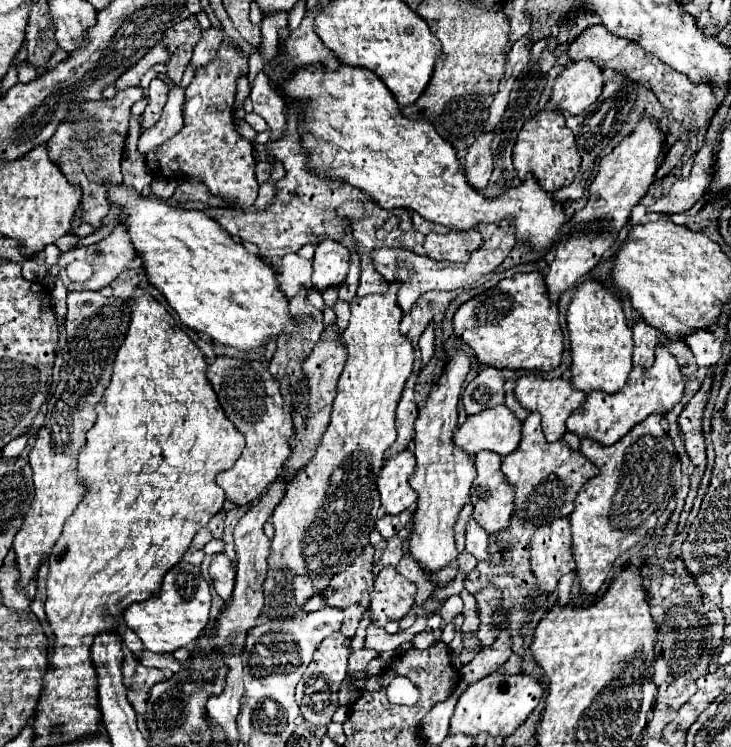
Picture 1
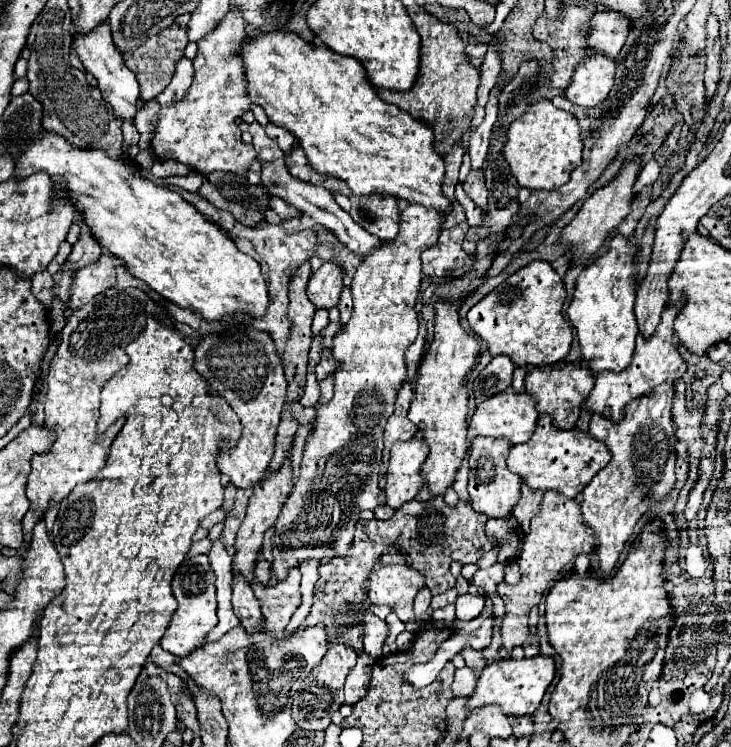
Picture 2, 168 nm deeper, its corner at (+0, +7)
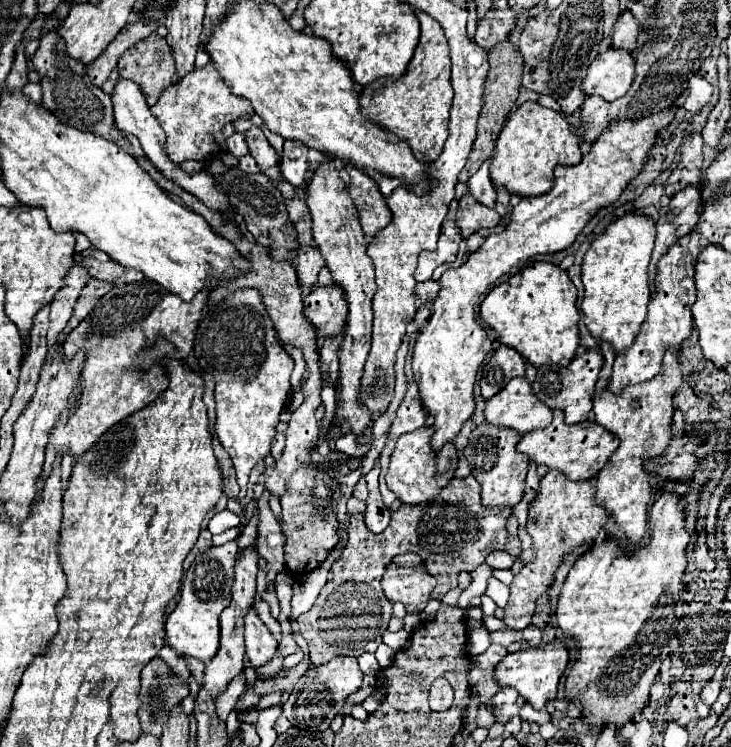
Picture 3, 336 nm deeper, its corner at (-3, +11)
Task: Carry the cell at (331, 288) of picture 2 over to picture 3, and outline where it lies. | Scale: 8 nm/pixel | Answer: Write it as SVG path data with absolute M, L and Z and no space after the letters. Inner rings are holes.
M337 285L317 287L303 299L303 313L317 337L337 337L345 327L347 301Z

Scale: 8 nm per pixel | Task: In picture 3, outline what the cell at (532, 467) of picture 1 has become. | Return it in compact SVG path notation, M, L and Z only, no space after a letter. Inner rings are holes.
M555 409L553 411L553 421L545 429L535 429L527 435L521 437L517 449L519 453L525 453L527 457L535 459L537 465L545 465L549 469L559 469L565 473L567 479L571 481L587 481L593 479L609 461L613 451L619 447L619 439L601 427L595 421L583 421L575 425L567 425L563 419L563 411Z

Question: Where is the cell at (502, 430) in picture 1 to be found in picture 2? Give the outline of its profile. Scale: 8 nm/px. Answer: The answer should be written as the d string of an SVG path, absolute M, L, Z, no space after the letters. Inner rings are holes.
M512 387L506 389L504 393L498 393L496 397L480 403L470 419L470 429L476 431L476 435L484 435L484 437L504 437L508 439L512 445L516 443L524 443L532 437L534 427L536 427L536 417L540 413L536 411L536 401L534 397L530 397L528 393L514 393Z

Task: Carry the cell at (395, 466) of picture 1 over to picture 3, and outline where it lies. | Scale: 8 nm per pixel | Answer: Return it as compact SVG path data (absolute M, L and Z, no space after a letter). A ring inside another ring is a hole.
M419 427L403 437L399 437L393 457L391 457L391 465L387 471L387 487L397 495L397 499L401 503L407 505L419 505L425 501L431 501L433 497L439 495L439 491L453 479L453 473L437 473L437 455L431 449L431 437L433 437L435 429L433 427Z

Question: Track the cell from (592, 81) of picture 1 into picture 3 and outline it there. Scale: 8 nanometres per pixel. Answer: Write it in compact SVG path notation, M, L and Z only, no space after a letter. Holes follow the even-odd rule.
M609 47L587 69L583 91L587 95L599 95L605 101L615 101L629 91L633 79L635 57L625 49Z

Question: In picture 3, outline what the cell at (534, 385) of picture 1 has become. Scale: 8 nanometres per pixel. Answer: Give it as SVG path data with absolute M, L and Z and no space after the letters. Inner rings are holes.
M587 349L585 353L577 355L567 367L557 365L543 365L537 369L537 379L533 383L535 395L551 409L563 409L567 423L581 423L589 417L593 407L595 383L599 379L599 371L603 367L603 355L599 349Z

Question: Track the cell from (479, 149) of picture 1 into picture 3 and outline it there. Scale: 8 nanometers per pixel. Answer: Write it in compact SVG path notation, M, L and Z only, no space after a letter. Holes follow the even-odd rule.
M465 195L461 201L459 201L459 211L457 211L457 219L455 223L459 225L461 229L461 237L467 239L471 233L487 227L497 227L499 223L499 213L495 209L489 209L481 203L477 203L473 199L473 195Z

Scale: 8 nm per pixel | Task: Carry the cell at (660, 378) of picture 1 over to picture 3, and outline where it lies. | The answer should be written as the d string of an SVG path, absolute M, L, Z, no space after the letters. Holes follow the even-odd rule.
M689 235L681 237L675 245L669 247L669 251L659 259L657 263L657 277L655 277L655 293L651 295L649 301L649 313L633 341L633 345L621 353L617 353L615 363L613 363L613 373L609 379L609 389L613 393L621 393L627 385L639 383L639 381L649 381L653 379L659 369L661 369L661 359L667 347L679 347L693 329L691 321L691 305L695 303L695 267L693 267L693 257L687 249L689 245Z

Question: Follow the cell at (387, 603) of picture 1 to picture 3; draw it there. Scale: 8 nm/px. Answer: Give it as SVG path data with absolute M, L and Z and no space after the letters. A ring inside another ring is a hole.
M389 567L381 579L385 597L403 603L407 613L421 613L435 589L435 579L419 567Z

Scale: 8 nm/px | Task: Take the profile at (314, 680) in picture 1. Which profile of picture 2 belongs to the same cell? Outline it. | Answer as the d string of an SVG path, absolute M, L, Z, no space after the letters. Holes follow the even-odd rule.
M342 643L330 645L326 655L322 657L322 661L310 671L310 675L304 679L304 689L296 691L294 701L292 701L292 717L298 723L298 727L302 729L320 729L324 731L330 725L332 715L340 709L340 705L344 703L344 679L348 675L348 671L354 667L356 663L356 651L352 647L346 647Z

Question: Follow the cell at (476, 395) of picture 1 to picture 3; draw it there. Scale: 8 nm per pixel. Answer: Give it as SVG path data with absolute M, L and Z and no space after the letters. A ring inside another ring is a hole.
M499 345L489 363L483 367L481 375L481 395L483 399L491 399L497 395L511 379L525 375L525 359L507 345Z

